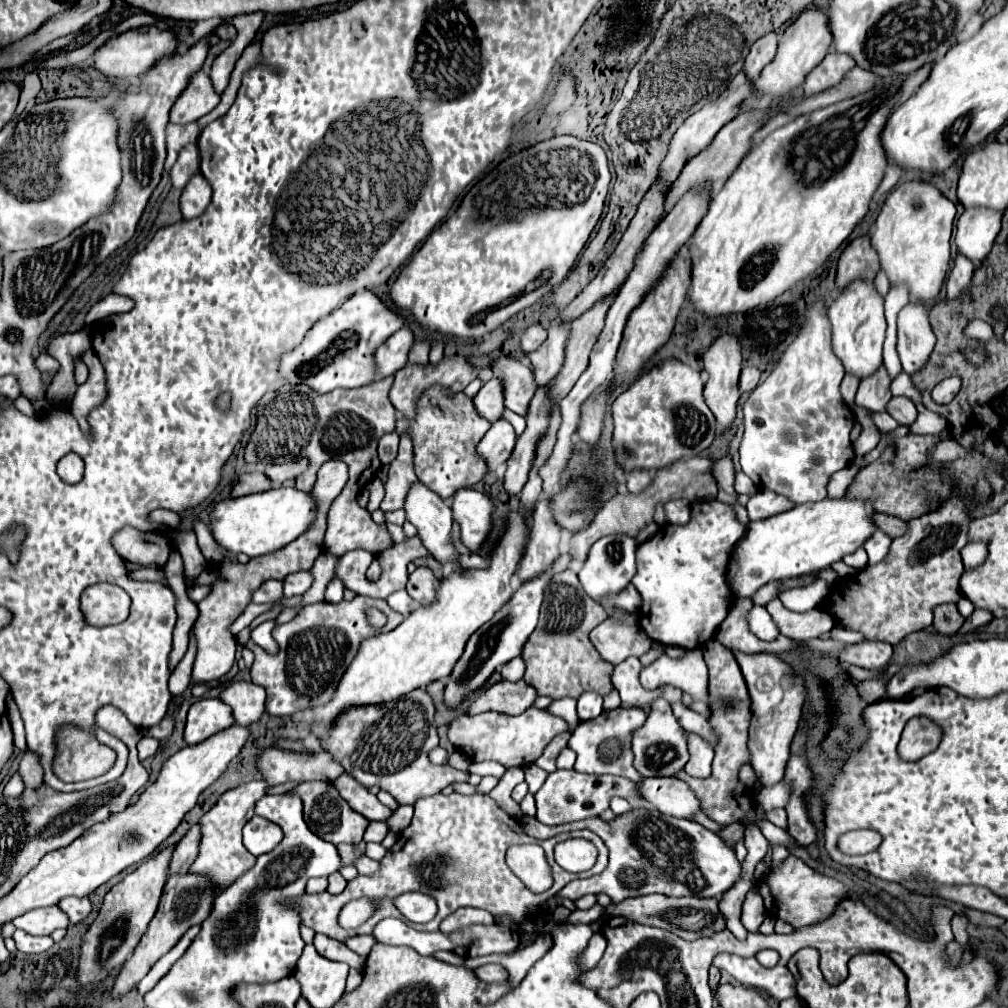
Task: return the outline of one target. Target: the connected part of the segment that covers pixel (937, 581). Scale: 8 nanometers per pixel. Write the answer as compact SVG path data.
M956 496L940 510L936 510L932 514L924 514L920 518L912 518L912 520L908 520L908 524L910 524L910 528L906 530L906 536L892 540L890 556L886 556L886 560L882 560L878 564L870 564L864 570L856 572L854 576L838 578L830 590L830 596L826 596L826 600L822 600L822 604L820 604L820 610L830 614L830 618L836 624L842 624L846 630L862 632L862 636L866 636L866 640L880 640L880 642L888 642L888 644L896 646L908 634L924 630L932 624L934 606L944 604L944 602L958 602L962 598L960 584L958 584L958 580L964 572L960 550L966 546L968 524L970 524L964 500L960 500L960 496Z

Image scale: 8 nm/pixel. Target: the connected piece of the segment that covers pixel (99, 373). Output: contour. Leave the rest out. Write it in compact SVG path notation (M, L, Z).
M92 350L84 352L80 358L88 366L90 374L88 374L88 380L82 386L78 386L70 408L82 428L82 424L86 424L88 412L92 408L96 408L98 404L102 404L102 400L106 398L106 374L104 374L104 368L102 368L98 356Z

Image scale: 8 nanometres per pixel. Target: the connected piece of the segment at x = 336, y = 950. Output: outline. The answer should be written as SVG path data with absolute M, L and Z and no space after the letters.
M322 934L314 936L314 948L320 956L324 956L328 960L334 960L334 962L344 962L344 964L348 964L350 968L356 968L356 970L362 970L364 964L366 964L366 958L352 952L346 944L338 942L334 938L322 936Z

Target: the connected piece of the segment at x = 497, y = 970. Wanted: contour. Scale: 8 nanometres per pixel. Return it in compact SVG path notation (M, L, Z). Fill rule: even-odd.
M486 964L486 966L480 966L474 970L474 974L484 980L484 982L500 982L508 976L508 972L500 966L500 964Z

